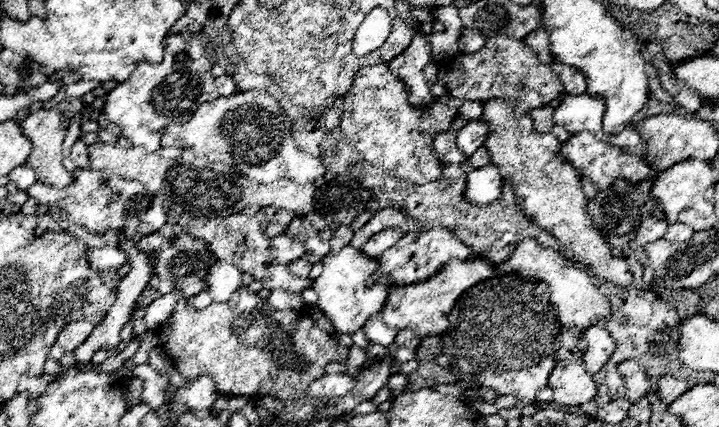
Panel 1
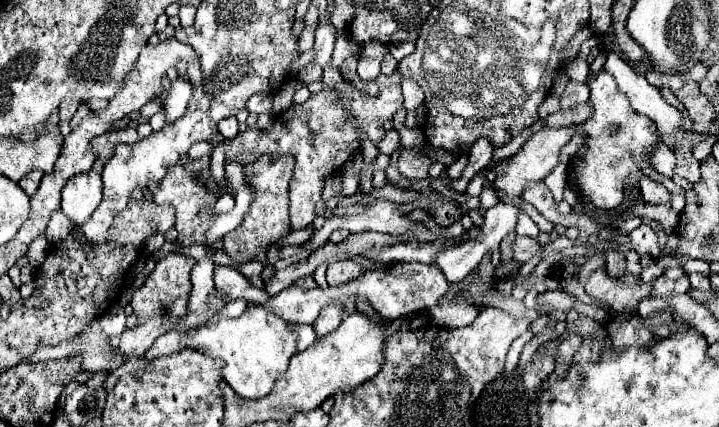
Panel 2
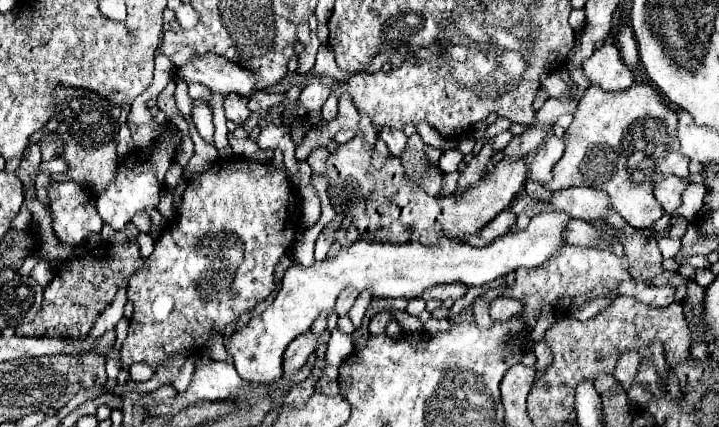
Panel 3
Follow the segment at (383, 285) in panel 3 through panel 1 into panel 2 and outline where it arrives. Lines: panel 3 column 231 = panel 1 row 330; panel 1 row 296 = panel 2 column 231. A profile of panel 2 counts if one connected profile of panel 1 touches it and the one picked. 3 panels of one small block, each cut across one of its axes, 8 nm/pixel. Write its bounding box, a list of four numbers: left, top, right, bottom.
[184,306,298,398]

